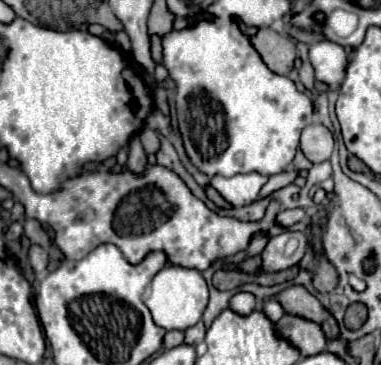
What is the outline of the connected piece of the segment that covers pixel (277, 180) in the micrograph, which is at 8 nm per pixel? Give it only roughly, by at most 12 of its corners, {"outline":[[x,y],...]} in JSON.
{"outline":[[294,170],[272,176],[260,192],[260,198],[290,184],[296,178]]}

